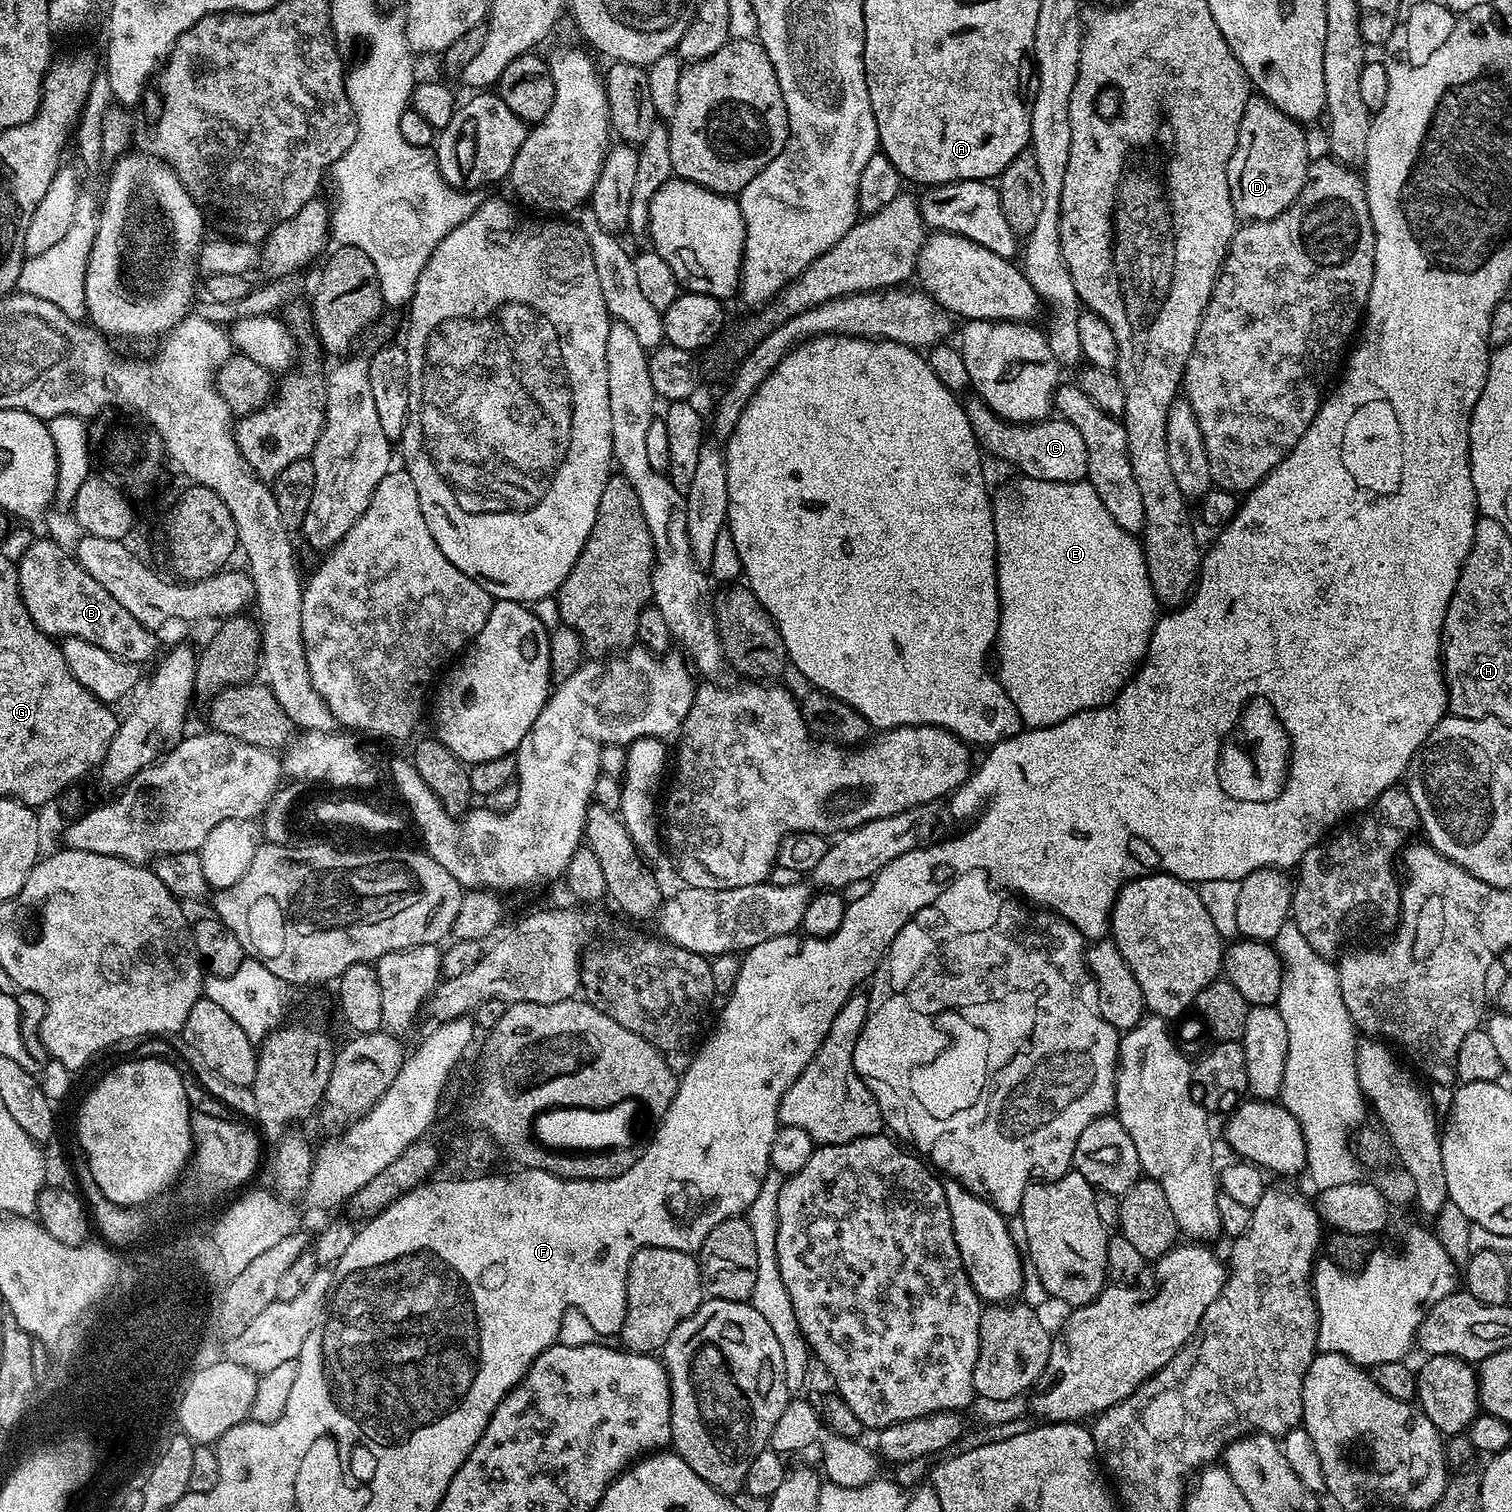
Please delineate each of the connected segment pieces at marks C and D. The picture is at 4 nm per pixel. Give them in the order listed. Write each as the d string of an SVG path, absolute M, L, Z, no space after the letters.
M979 398L967 401L968 421L976 435L976 443L985 453L997 456L1020 471L1021 477L1029 480L1045 480L1061 484L1062 482L1084 480L1088 472L1088 455L1082 434L1065 420L1049 418L1038 424L1011 424L1002 420L984 405Z
M1263 98L1249 99L1238 126L1238 142L1230 154L1228 185L1234 210L1241 221L1269 220L1296 201L1308 179L1308 140L1297 121Z

